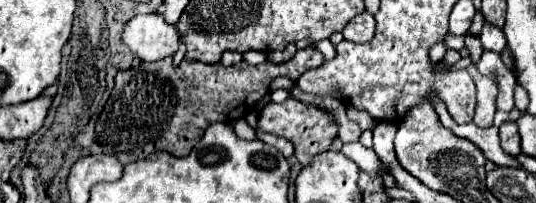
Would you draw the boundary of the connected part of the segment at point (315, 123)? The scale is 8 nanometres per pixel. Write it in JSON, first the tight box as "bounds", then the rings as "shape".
{"bounds":[258,96,338,164],"shape":[[[292,96],[284,102],[284,104],[274,104],[274,102],[268,102],[262,110],[260,110],[260,116],[258,116],[258,130],[260,132],[268,132],[268,134],[274,134],[274,136],[282,136],[282,138],[288,138],[294,148],[296,148],[296,158],[300,164],[310,164],[310,160],[320,154],[320,152],[326,152],[336,134],[338,134],[338,124],[334,124],[330,120],[330,116],[322,110],[318,110],[316,106],[308,106],[308,104],[302,104],[298,100],[294,100]]]}

